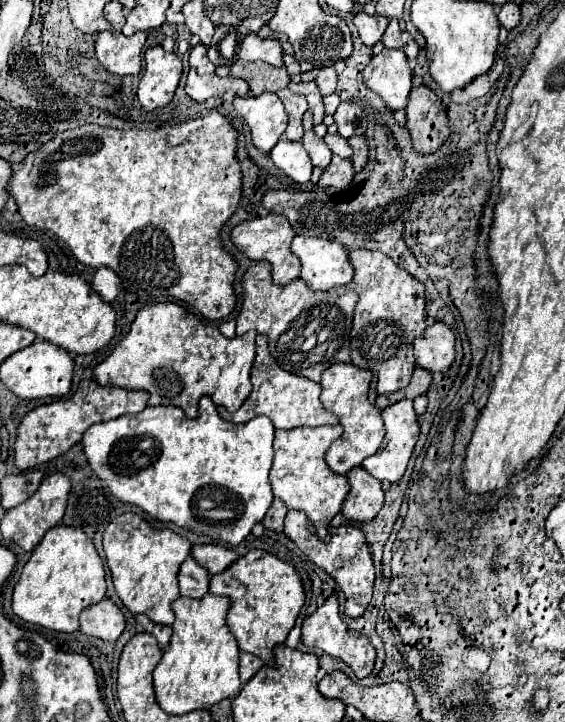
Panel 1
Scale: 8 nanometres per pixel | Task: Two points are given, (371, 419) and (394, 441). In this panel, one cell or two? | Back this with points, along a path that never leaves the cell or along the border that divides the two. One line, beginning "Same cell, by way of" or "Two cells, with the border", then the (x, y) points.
Two cells, with the border (362, 466), (362, 463), (368, 457), (374, 455), (382, 446), (386, 428), (381, 410)

